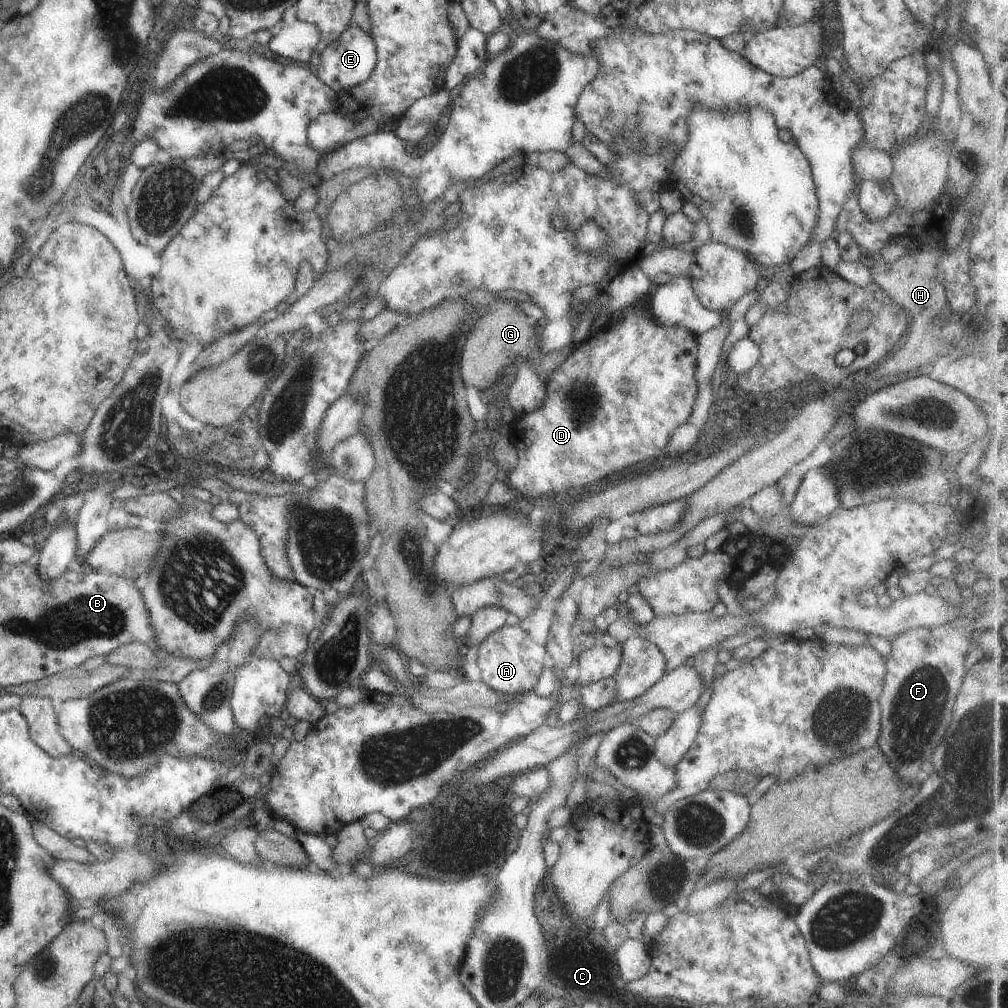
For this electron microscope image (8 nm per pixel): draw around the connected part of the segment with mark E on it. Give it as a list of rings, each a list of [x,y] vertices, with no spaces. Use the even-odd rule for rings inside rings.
[[[347,25],[332,42],[319,53],[319,64],[315,76],[334,91],[341,93],[367,80],[376,63],[376,50],[369,34],[358,26]]]

